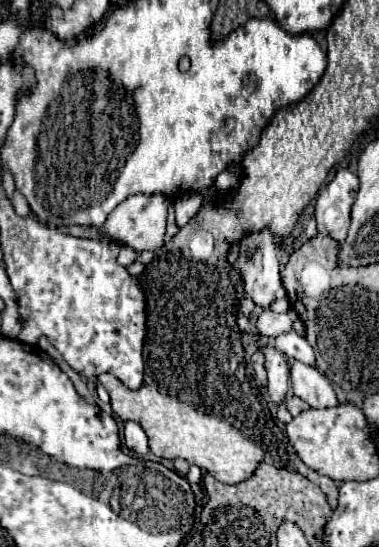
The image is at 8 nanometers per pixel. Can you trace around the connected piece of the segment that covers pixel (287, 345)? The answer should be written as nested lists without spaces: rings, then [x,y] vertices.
[[[289,332],[285,336],[277,336],[275,338],[275,348],[283,354],[287,354],[291,360],[299,360],[303,364],[313,366],[315,364],[315,352],[309,346],[309,342],[301,336],[297,336],[295,332]]]

